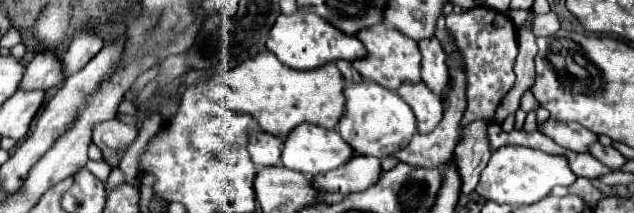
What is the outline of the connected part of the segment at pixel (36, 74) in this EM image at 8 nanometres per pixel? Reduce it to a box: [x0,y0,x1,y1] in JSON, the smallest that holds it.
[20,50,64,90]

